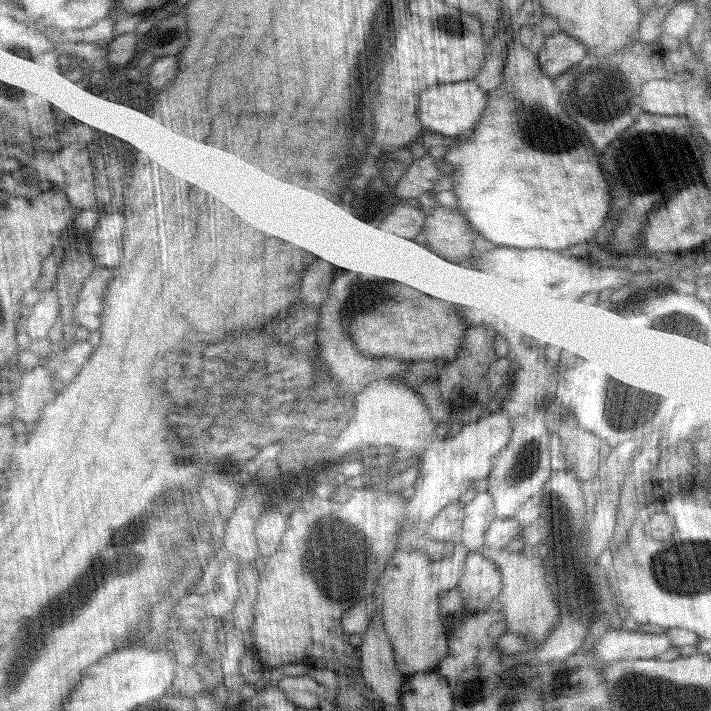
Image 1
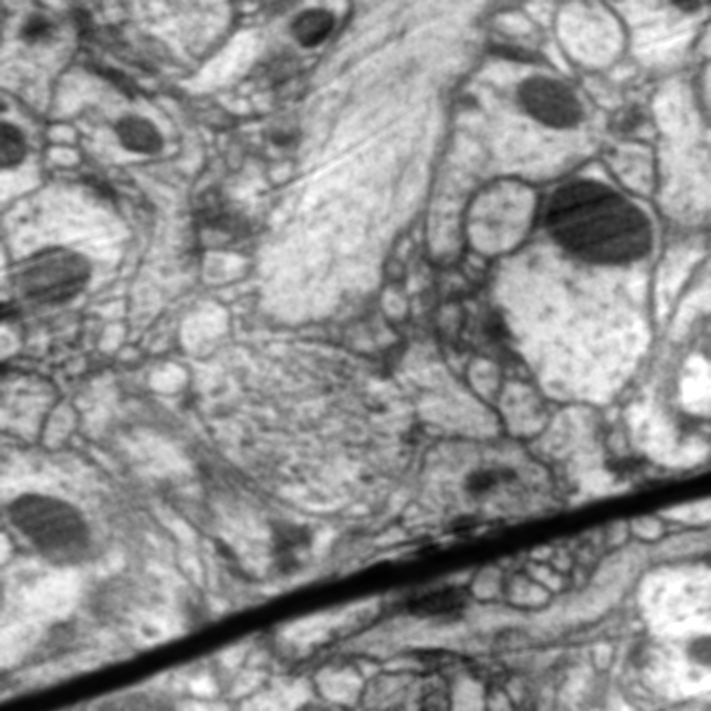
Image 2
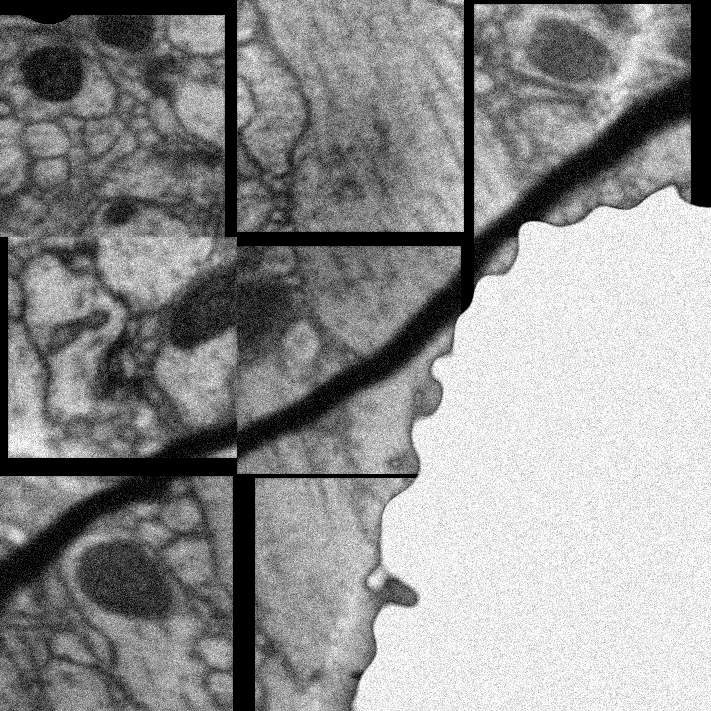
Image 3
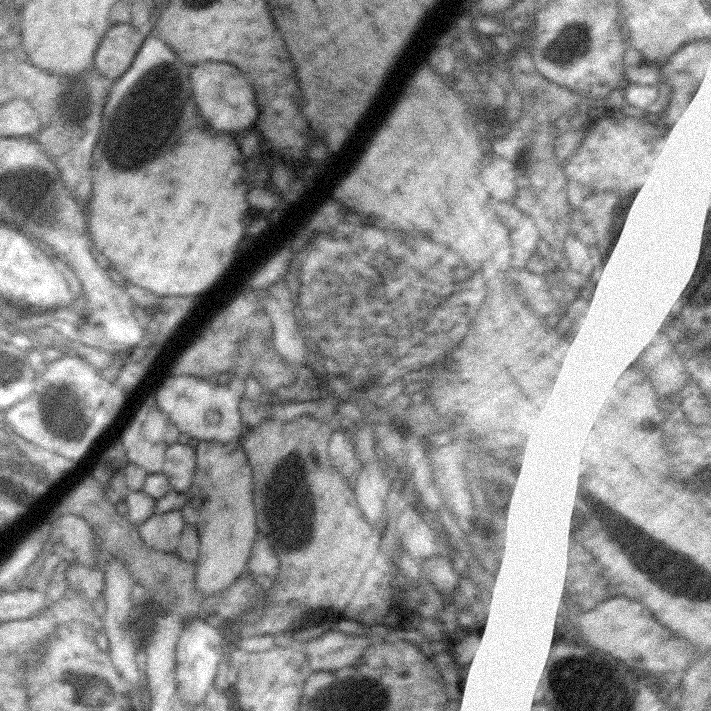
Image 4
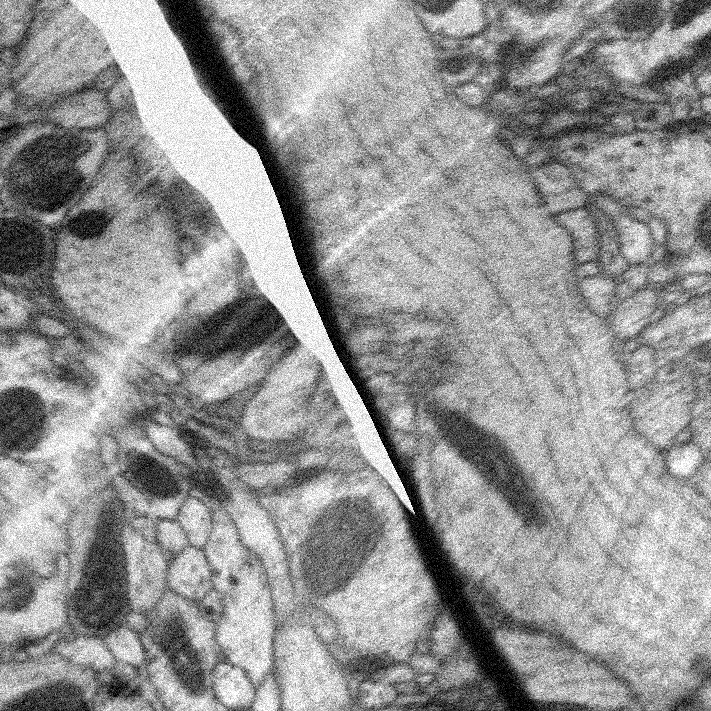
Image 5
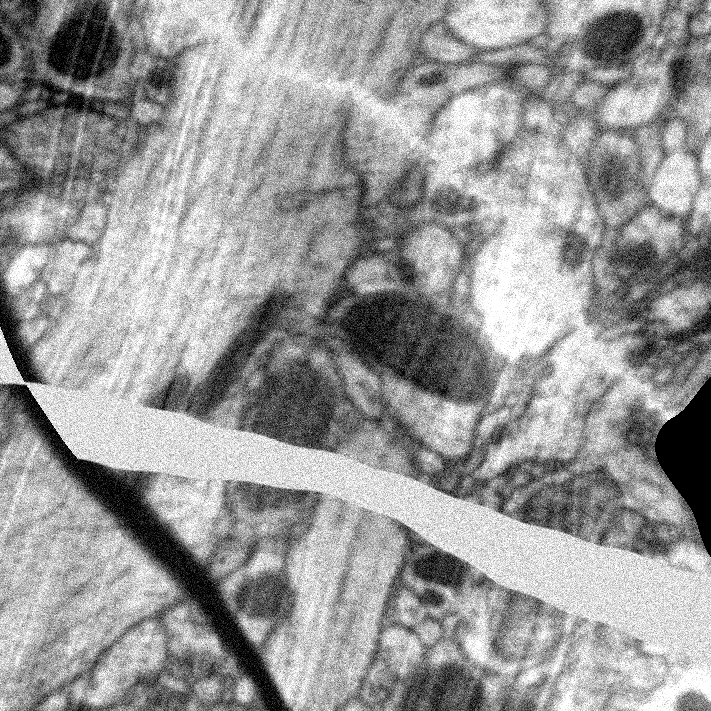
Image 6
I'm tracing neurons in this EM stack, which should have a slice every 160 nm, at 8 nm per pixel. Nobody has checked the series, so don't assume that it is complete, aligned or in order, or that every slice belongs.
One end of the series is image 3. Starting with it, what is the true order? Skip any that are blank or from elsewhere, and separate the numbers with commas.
3, 6, 5, 1, 4, 2

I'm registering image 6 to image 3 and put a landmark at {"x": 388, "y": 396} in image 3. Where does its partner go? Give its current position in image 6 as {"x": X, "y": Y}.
{"x": 182, "y": 505}

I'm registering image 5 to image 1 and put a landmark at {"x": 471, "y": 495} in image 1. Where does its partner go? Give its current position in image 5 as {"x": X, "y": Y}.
{"x": 201, "y": 495}

